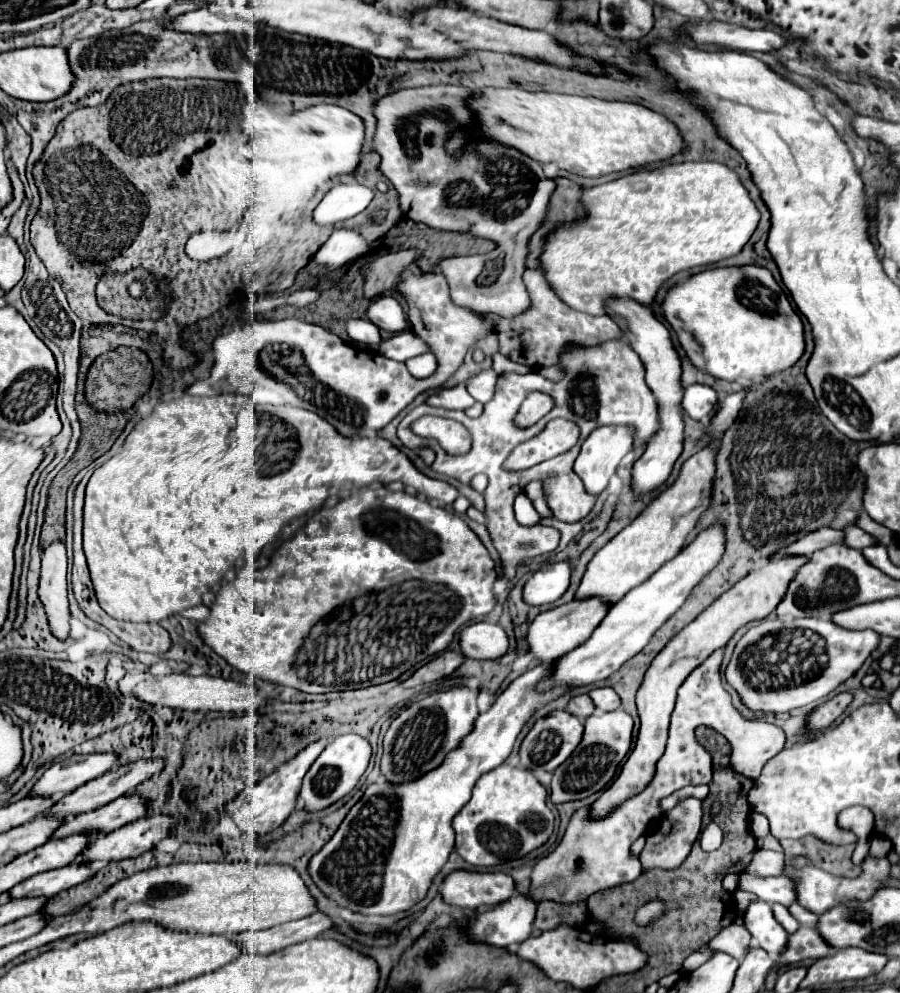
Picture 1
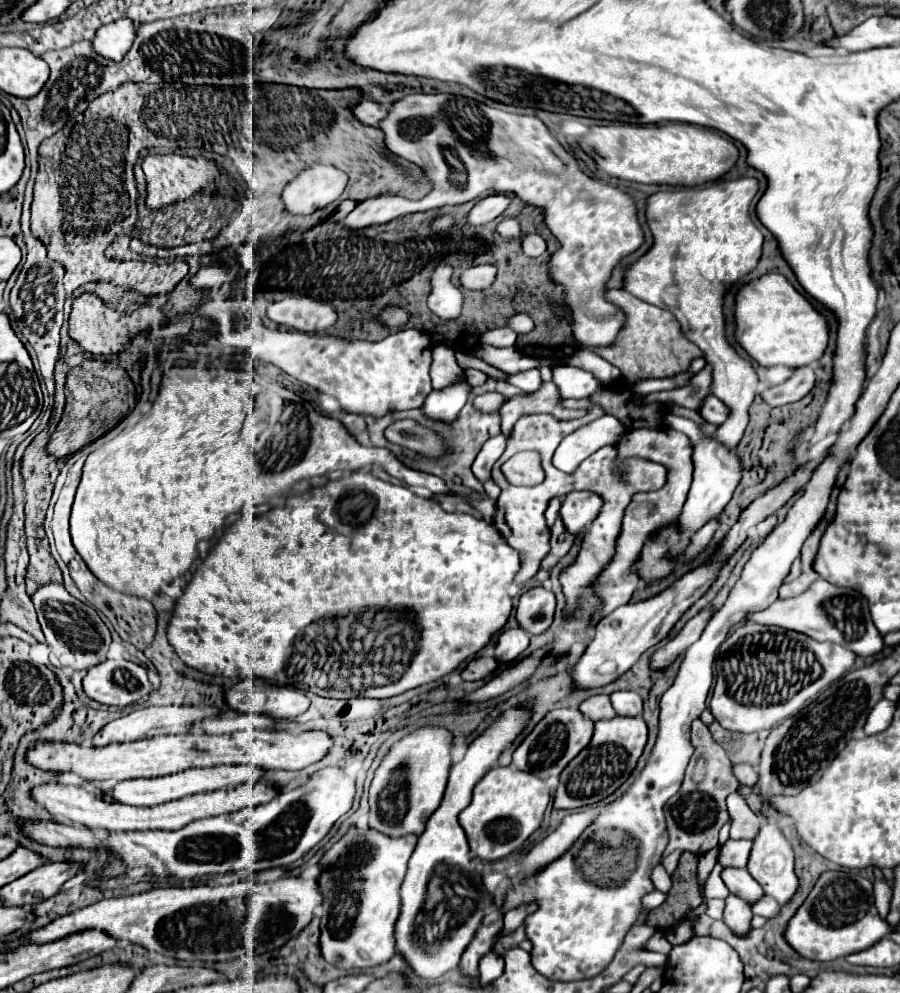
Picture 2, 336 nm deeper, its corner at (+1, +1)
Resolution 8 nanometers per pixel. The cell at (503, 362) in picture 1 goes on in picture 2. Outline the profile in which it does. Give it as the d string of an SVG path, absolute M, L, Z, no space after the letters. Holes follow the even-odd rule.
M556 365L552 373L554 373L554 383L560 387L562 399L582 399L604 387L600 381L592 379L592 375L576 367Z

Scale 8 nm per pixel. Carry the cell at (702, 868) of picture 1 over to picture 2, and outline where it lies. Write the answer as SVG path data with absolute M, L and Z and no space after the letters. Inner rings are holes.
M684 853L680 857L678 869L672 875L672 889L666 895L666 901L650 911L648 915L648 925L660 929L660 931L670 931L678 921L686 917L686 913L694 907L698 907L702 901L698 901L698 857L692 853Z

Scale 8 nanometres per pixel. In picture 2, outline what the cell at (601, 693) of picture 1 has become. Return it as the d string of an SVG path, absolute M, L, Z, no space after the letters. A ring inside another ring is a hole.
M616 691L610 695L612 705L616 709L618 715L622 717L638 717L642 715L642 699L636 693L628 693L628 691Z

